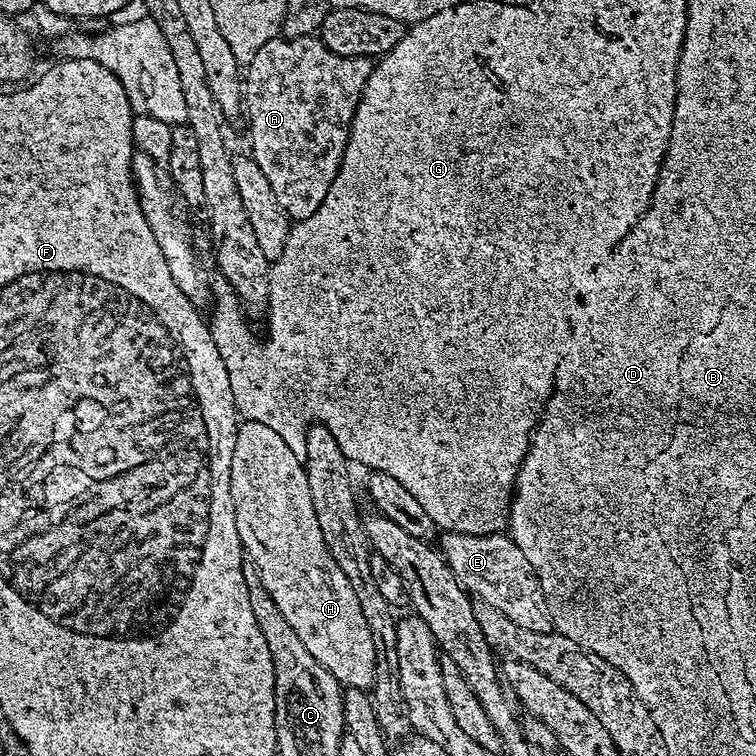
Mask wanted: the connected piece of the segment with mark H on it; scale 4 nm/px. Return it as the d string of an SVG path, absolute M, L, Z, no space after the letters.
M251 426L243 429L235 440L231 456L231 498L235 504L235 524L238 526L243 553L248 557L260 581L274 598L290 623L291 629L302 641L302 646L314 655L319 664L330 670L345 689L371 689L377 681L375 646L376 638L370 630L370 620L363 613L355 590L334 557L330 543L324 538L322 526L310 495L305 463L270 426Z

